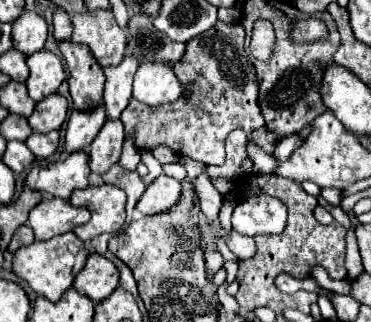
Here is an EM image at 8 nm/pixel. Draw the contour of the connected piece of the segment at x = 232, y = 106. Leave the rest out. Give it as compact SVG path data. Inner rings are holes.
M217 22L209 32L197 36L197 40L189 40L185 56L173 66L173 70L179 80L193 82L191 98L179 98L161 106L147 106L131 98L121 114L125 132L129 134L137 130L135 144L139 150L151 150L165 144L177 154L191 156L193 160L221 165L226 158L225 138L231 130L241 128L251 132L265 124L257 102L259 78L245 54L245 30L241 24Z

